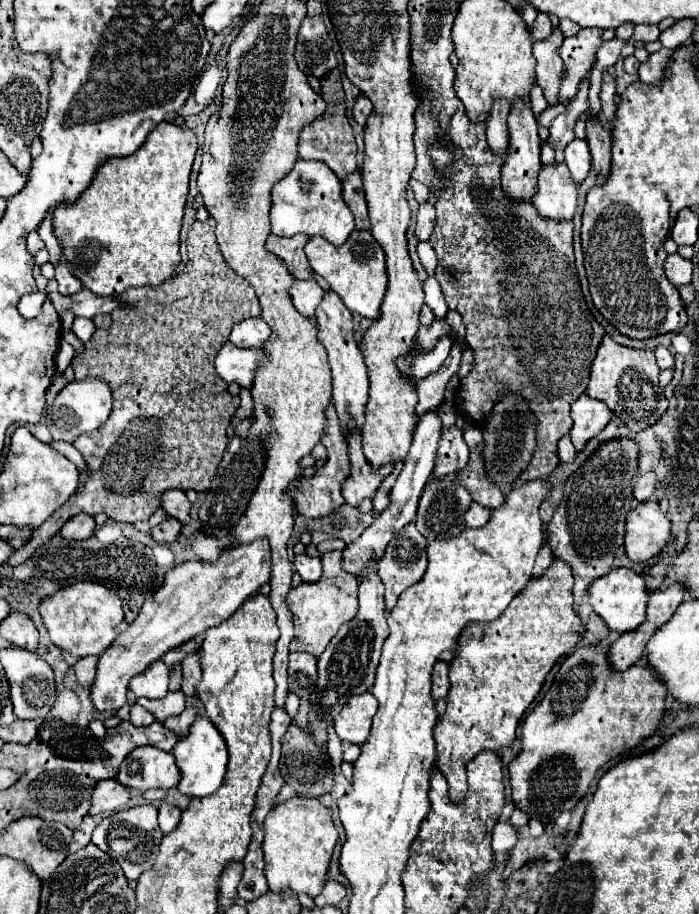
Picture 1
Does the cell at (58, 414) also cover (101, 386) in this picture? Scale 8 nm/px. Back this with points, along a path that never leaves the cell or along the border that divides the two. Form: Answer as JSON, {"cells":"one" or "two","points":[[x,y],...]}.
{"cells":"one","points":[[58,402],[98,392]]}

